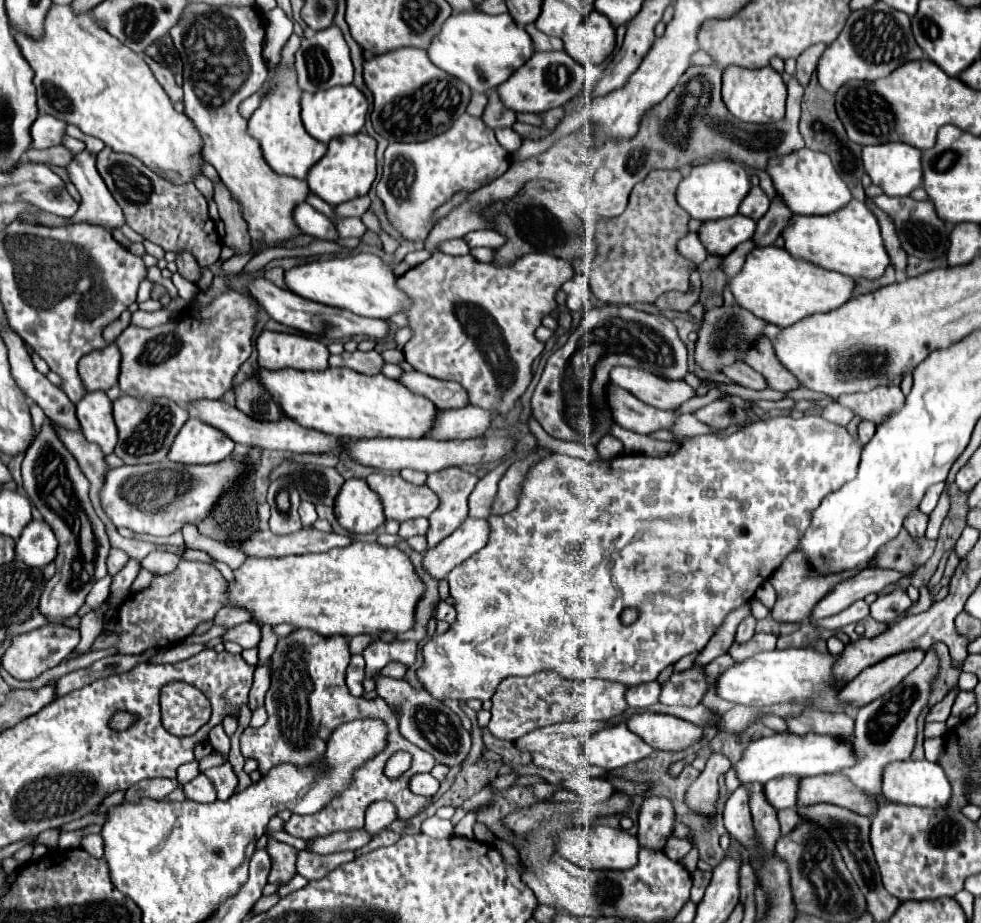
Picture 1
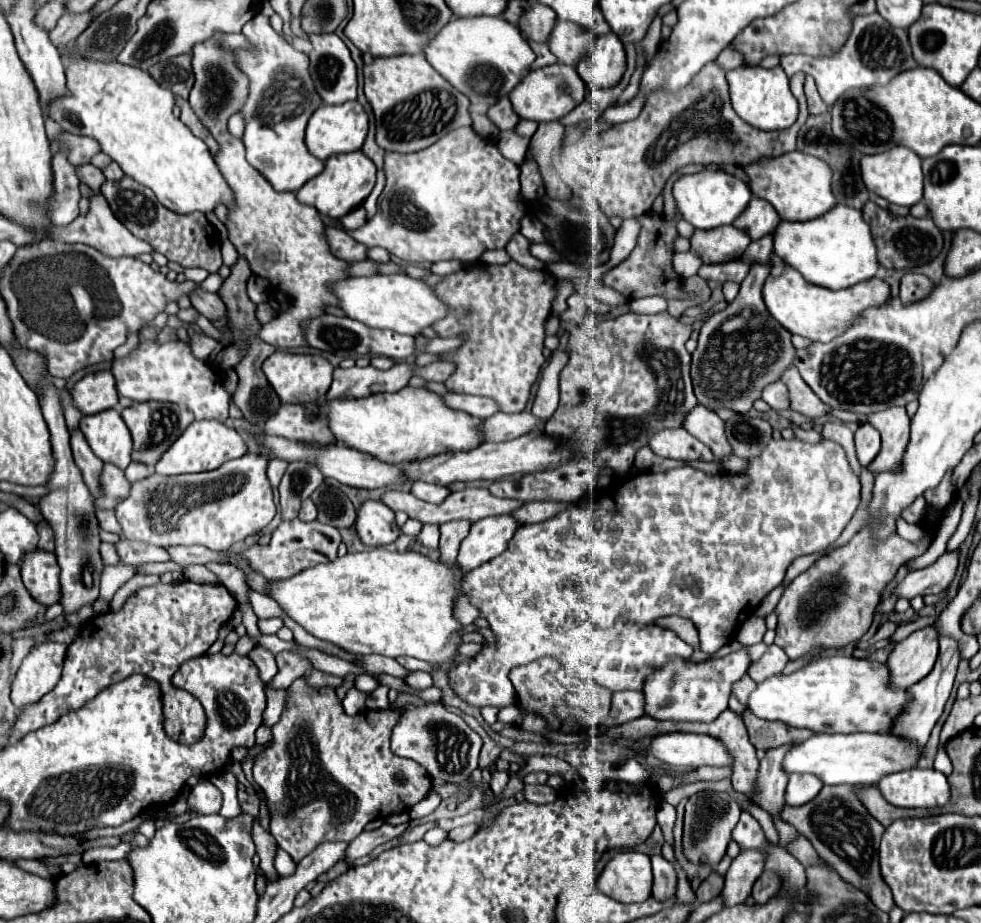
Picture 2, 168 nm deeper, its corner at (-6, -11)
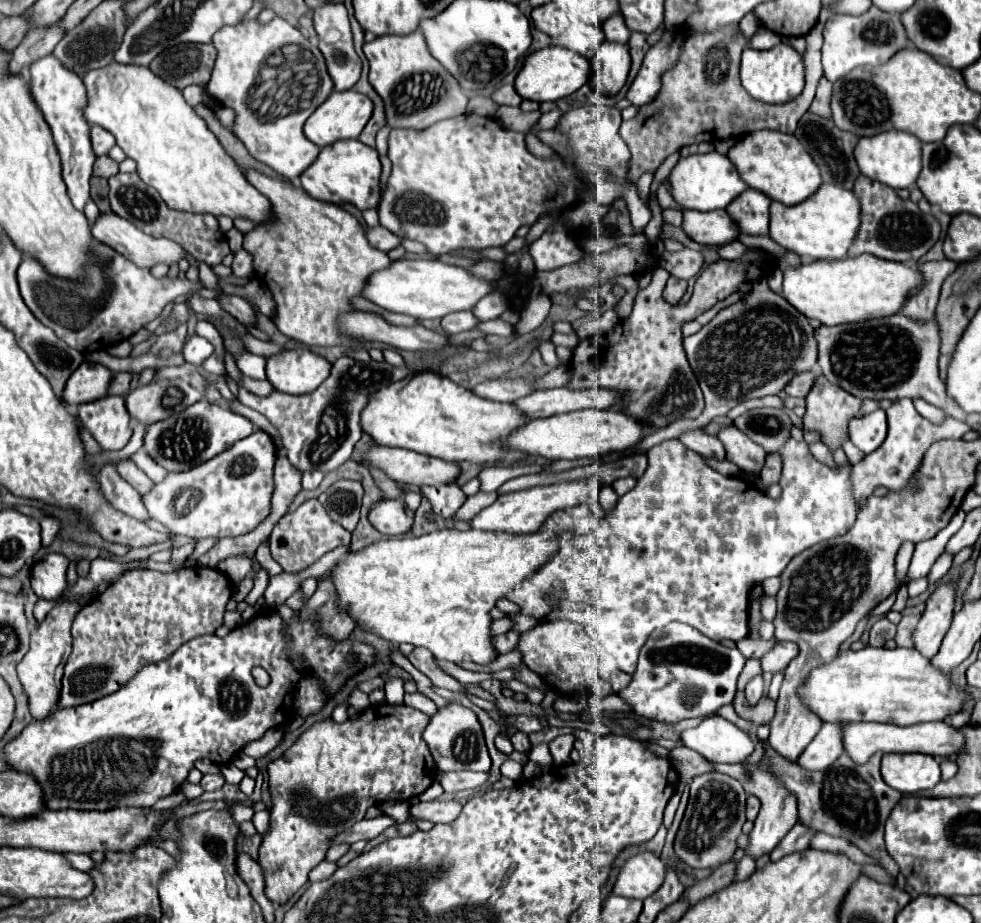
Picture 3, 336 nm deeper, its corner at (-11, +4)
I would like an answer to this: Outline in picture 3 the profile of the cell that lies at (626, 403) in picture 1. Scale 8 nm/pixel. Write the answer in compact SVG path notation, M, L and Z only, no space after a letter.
M702 428L686 430L686 432L682 432L682 434L678 436L678 440L680 440L686 448L690 448L690 450L702 454L702 456L724 458L724 454L726 454L726 452L724 452L724 446L720 444L720 440L718 440L714 434L706 434Z

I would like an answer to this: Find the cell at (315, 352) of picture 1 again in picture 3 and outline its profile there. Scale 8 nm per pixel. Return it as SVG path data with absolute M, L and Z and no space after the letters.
M282 350L266 362L266 378L286 394L308 394L330 376L332 364L310 350Z

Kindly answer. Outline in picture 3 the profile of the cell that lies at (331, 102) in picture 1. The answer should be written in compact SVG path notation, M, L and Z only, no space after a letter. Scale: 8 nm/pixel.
M346 90L346 92L332 92L328 96L328 100L324 104L320 104L314 114L306 120L304 124L304 134L308 140L312 140L314 144L318 144L320 148L334 144L338 140L346 140L346 138L358 138L360 132L364 130L366 122L372 116L372 102L368 96L356 92L356 90Z

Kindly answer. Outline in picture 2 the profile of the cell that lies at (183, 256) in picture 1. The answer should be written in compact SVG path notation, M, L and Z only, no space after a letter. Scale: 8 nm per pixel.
M199 291L199 295L195 295L195 299L191 299L191 303L209 321L223 319L227 315L227 307L219 295L207 295L207 291Z

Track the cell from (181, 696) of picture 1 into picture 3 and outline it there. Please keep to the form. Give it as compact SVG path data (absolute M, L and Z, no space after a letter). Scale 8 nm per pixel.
M204 566L180 568L174 572L156 570L124 572L114 584L110 584L90 604L86 604L74 618L72 624L74 652L70 654L64 668L58 708L78 706L108 696L116 692L120 686L124 686L142 666L166 660L168 656L172 656L172 652L176 652L176 648L180 648L184 642L192 638L214 634L216 628L222 626L224 610L230 596L232 596L230 580L222 572Z

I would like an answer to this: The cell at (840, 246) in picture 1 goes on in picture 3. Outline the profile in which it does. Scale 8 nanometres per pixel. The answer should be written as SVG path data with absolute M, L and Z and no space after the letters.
M822 184L822 188L808 200L796 206L772 202L770 206L770 236L782 248L798 256L812 256L818 260L842 260L848 256L852 240L860 228L860 200L852 190Z

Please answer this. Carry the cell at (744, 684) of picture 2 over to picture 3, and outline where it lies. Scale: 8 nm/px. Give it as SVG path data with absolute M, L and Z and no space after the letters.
M762 674L760 676L754 676L748 684L746 684L746 700L750 704L756 704L764 694L764 678Z

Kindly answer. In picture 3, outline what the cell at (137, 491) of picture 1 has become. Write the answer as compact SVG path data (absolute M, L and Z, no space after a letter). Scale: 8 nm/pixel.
M258 430L248 438L242 438L222 454L214 456L212 460L198 464L196 468L190 468L190 472L168 472L162 482L152 486L152 492L146 492L142 496L142 504L154 520L162 522L174 534L182 534L192 540L210 538L210 536L212 538L240 536L254 530L270 514L270 498L274 492L274 480L272 480L274 460L276 460L276 448L272 438L264 430Z

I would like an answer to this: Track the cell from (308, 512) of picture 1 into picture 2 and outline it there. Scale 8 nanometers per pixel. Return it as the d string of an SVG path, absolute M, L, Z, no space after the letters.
M305 499L301 503L301 511L299 511L299 519L305 519L305 521L313 521L317 517L317 509L315 509L315 503L311 499Z

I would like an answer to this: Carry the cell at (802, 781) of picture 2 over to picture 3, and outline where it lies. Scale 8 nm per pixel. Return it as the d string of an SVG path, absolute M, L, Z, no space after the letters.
M842 722L824 724L816 738L798 758L800 768L804 770L824 770L842 754Z

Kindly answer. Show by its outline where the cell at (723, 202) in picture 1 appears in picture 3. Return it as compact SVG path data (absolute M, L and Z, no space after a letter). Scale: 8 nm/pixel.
M716 150L708 154L694 154L680 158L674 170L670 172L670 182L672 182L672 196L676 198L676 202L682 208L692 208L692 210L696 208L700 212L726 208L736 196L740 196L748 188L748 184L740 178L738 170L728 160L728 156L718 154Z

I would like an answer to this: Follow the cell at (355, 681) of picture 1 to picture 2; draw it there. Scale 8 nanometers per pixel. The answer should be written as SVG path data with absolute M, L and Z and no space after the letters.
M359 675L359 677L355 679L355 687L357 687L359 691L375 691L379 685L377 685L377 681L375 681L373 677L369 677L369 675Z

